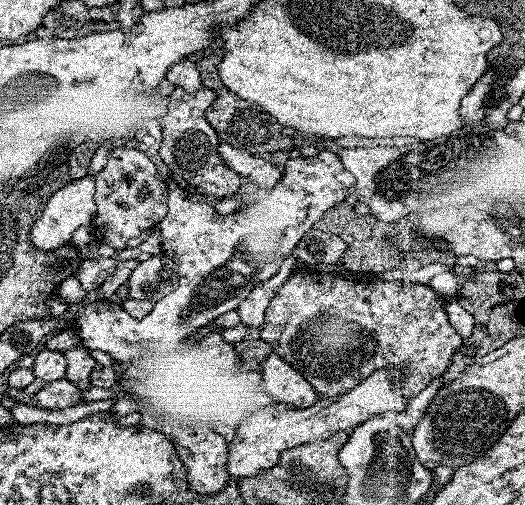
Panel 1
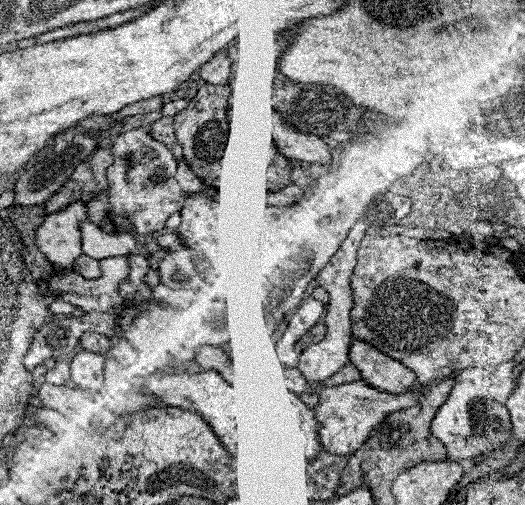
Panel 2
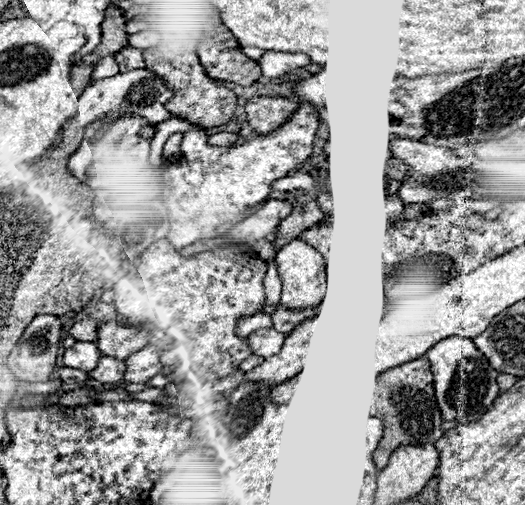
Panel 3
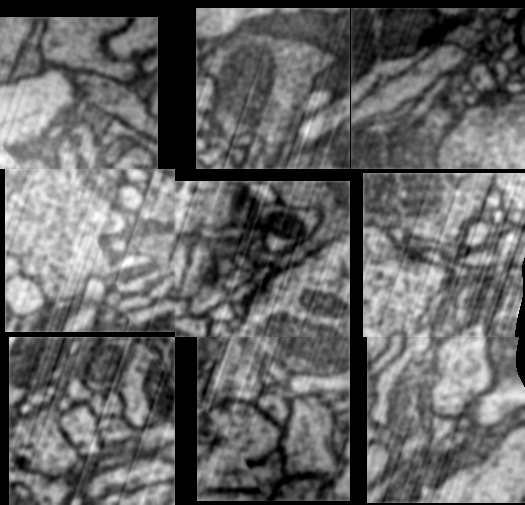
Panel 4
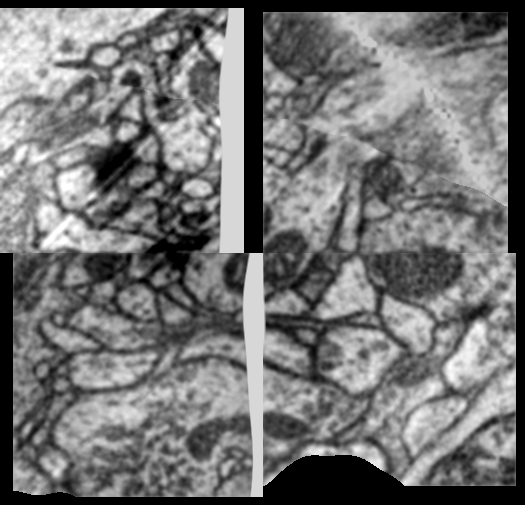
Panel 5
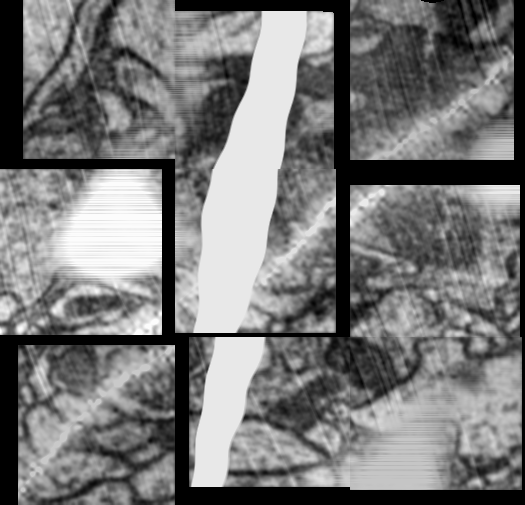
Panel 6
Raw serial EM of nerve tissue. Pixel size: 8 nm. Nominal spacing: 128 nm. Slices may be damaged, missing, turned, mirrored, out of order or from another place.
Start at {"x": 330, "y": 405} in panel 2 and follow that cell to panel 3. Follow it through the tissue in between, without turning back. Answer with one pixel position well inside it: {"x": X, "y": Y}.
{"x": 465, "y": 306}

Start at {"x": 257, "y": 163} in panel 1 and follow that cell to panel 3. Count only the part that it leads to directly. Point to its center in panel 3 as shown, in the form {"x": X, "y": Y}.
{"x": 268, "y": 115}

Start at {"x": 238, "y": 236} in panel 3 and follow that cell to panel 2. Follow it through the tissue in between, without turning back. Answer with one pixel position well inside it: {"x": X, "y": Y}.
{"x": 325, "y": 359}

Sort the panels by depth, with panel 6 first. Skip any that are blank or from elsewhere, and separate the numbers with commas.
6, 4, 5, 2, 1, 3

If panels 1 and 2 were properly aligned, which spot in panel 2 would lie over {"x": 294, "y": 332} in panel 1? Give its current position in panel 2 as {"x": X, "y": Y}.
{"x": 375, "y": 302}

